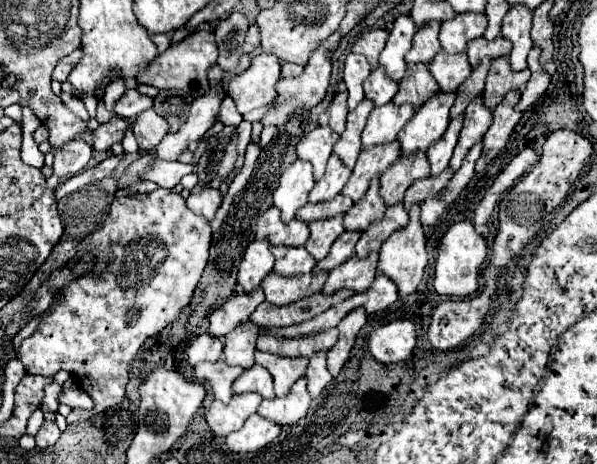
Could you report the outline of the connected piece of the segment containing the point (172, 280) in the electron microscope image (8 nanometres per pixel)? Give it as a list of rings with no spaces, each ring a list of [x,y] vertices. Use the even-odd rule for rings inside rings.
[[[156,189],[142,199],[118,195],[112,201],[110,213],[102,227],[78,243],[74,261],[78,261],[84,253],[92,253],[96,255],[96,265],[86,275],[58,289],[58,301],[50,307],[38,329],[20,343],[16,353],[28,373],[54,375],[60,369],[66,369],[68,373],[76,375],[74,379],[78,387],[92,397],[94,407],[90,411],[74,409],[66,417],[68,425],[92,419],[94,415],[118,405],[124,399],[124,385],[128,383],[128,361],[134,359],[148,337],[170,325],[178,317],[180,309],[190,303],[190,297],[208,261],[210,241],[212,229],[204,217],[194,215],[188,207],[182,207],[182,197],[170,189]]]

